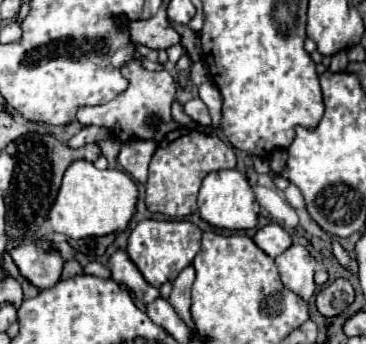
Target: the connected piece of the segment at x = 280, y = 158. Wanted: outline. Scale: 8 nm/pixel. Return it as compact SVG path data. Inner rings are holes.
M277 149L277 153L271 153L269 163L271 163L271 171L273 173L281 173L285 163L287 163L287 151L285 149Z

